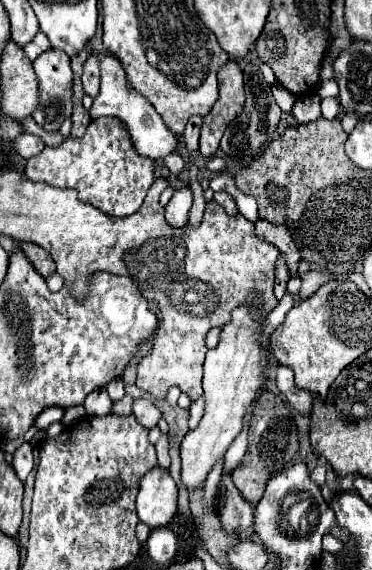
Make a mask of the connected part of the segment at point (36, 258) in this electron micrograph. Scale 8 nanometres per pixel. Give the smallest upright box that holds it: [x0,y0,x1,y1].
[20,243,56,277]

